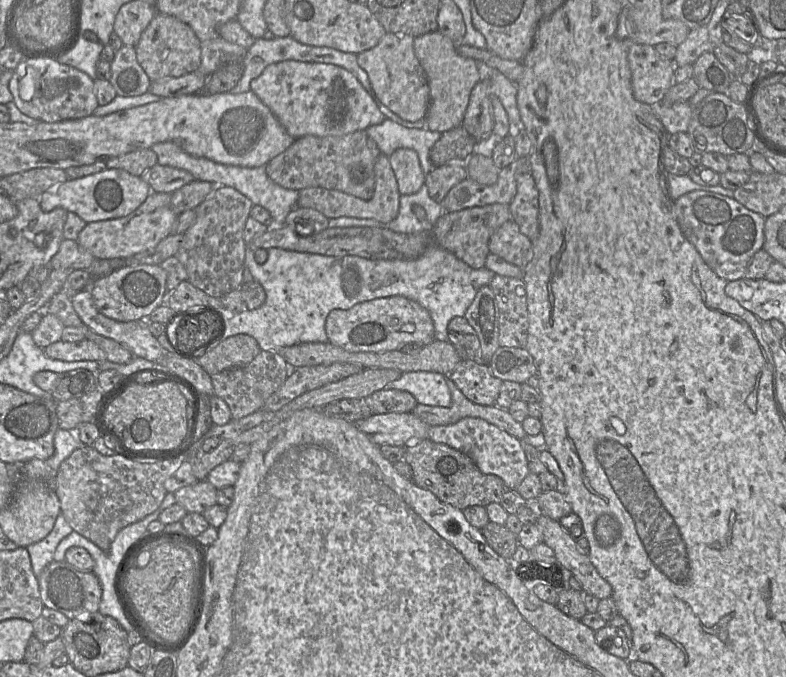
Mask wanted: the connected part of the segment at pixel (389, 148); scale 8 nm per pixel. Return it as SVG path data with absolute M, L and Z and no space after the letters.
M387 118L380 124L368 127L366 131L376 142L382 154L390 157L398 148L413 149L418 154L425 174L436 168L429 154L442 133L428 129L408 128Z

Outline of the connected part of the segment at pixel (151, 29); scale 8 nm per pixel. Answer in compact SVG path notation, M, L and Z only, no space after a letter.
M158 12L142 32L135 50L137 61L151 82L197 71L201 64L201 42L193 29L174 16Z

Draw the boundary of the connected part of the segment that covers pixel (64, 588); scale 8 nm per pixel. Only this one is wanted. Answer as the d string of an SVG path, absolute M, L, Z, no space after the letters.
M52 561L44 568L37 580L43 605L61 612L69 620L98 611L102 588L93 572L78 571L65 561Z

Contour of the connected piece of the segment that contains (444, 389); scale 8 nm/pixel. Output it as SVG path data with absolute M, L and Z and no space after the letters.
M405 372L384 389L388 388L411 393L419 404L448 407L452 401L446 376L438 372Z

